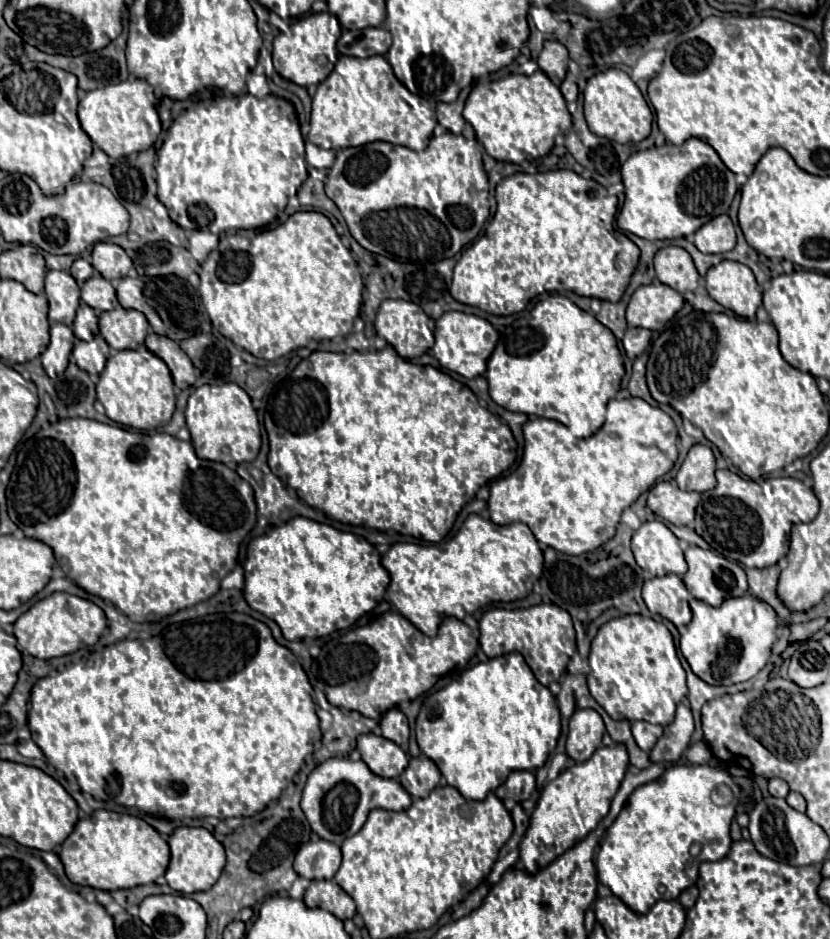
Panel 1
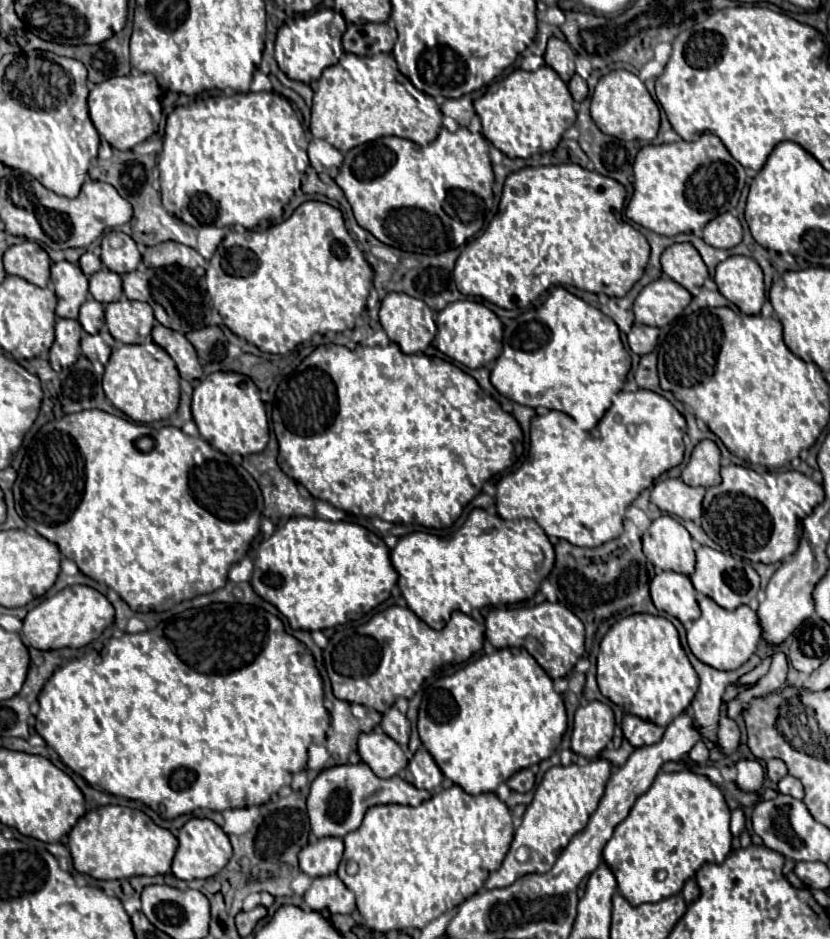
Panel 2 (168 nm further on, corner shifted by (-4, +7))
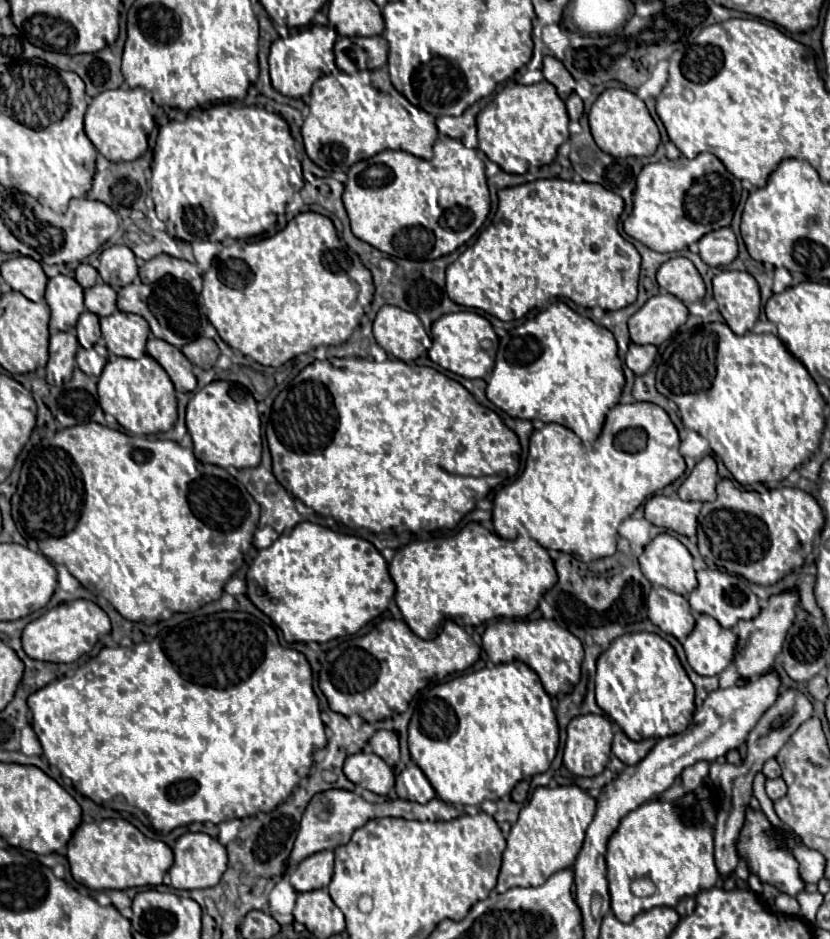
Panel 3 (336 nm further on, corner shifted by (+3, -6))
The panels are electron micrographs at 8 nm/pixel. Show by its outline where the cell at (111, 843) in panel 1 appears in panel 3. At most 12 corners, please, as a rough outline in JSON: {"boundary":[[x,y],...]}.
{"boundary":[[125,819],[81,823],[71,875],[93,891],[161,885],[163,841]]}

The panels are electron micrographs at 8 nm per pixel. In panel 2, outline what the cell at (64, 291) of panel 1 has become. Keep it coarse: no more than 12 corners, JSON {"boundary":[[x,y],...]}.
{"boundary":[[70,262],[52,264],[56,314],[78,318],[88,278]]}

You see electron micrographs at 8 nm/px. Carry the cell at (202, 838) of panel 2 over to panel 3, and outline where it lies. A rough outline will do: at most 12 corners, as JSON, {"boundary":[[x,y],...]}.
{"boundary":[[207,833],[177,839],[171,887],[203,889],[227,869],[225,847]]}

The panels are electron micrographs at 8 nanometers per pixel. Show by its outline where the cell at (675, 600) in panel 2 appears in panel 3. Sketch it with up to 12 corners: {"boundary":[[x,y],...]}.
{"boundary":[[651,589],[647,615],[681,643],[695,627],[687,599]]}

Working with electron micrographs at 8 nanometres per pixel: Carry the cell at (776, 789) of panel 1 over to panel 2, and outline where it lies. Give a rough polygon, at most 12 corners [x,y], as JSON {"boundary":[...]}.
{"boundary":[[782,760],[766,762],[766,774],[778,784],[788,774]]}

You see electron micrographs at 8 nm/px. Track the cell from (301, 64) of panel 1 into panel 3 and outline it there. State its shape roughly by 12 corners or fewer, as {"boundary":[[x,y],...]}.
{"boundary":[[309,25],[270,47],[273,87],[303,97],[336,68],[333,27]]}

